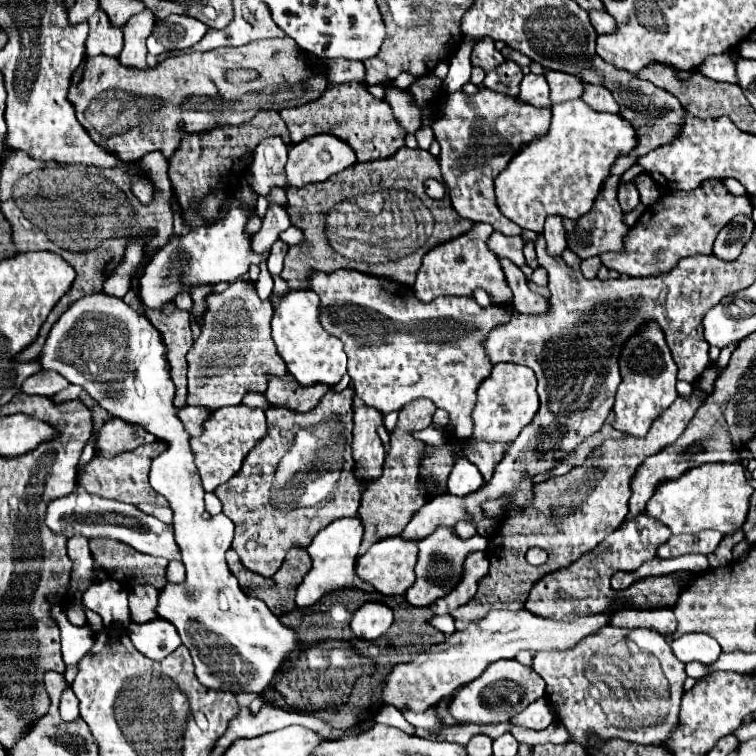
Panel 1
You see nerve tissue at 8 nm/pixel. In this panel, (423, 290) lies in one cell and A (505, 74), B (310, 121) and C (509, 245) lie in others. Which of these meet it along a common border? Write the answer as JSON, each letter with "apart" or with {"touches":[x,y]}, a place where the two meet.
{"A":"apart","B":"apart","C":{"touches":[488,247]}}

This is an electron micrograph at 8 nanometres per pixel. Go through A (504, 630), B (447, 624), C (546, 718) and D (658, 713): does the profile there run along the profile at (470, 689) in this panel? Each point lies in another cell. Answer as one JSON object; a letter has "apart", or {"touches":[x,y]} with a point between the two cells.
{"A":{"touches":[481,673]},"B":"apart","C":{"touches":[526,707]},"D":{"touches":[541,677]}}

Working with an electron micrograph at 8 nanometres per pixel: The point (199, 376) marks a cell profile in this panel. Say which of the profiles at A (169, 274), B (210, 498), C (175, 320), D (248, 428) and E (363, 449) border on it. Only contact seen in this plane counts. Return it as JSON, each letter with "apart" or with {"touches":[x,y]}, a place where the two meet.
{"A":{"touches":[237,278]},"B":"apart","C":{"touches":[187,368]},"D":{"touches":[227,405]},"E":"apart"}

